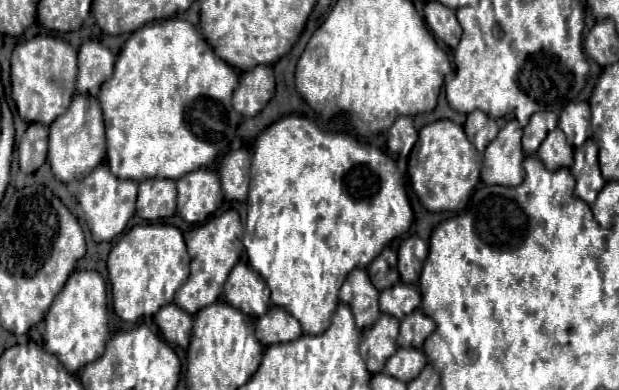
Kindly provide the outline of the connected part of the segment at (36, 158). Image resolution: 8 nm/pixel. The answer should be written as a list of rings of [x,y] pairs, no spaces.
[[[30,124],[22,142],[18,144],[18,162],[24,174],[34,174],[47,159],[48,128],[44,124]]]

